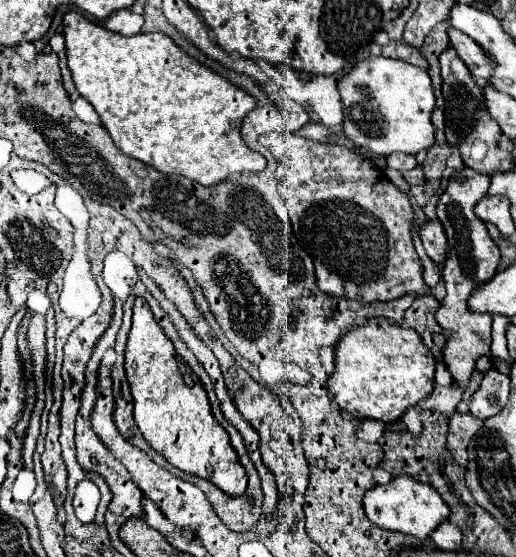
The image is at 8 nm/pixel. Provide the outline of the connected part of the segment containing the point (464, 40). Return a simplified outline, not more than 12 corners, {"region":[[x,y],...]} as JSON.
{"region":[[453,26],[447,28],[451,48],[457,50],[471,76],[485,84],[491,60],[483,48]]}

